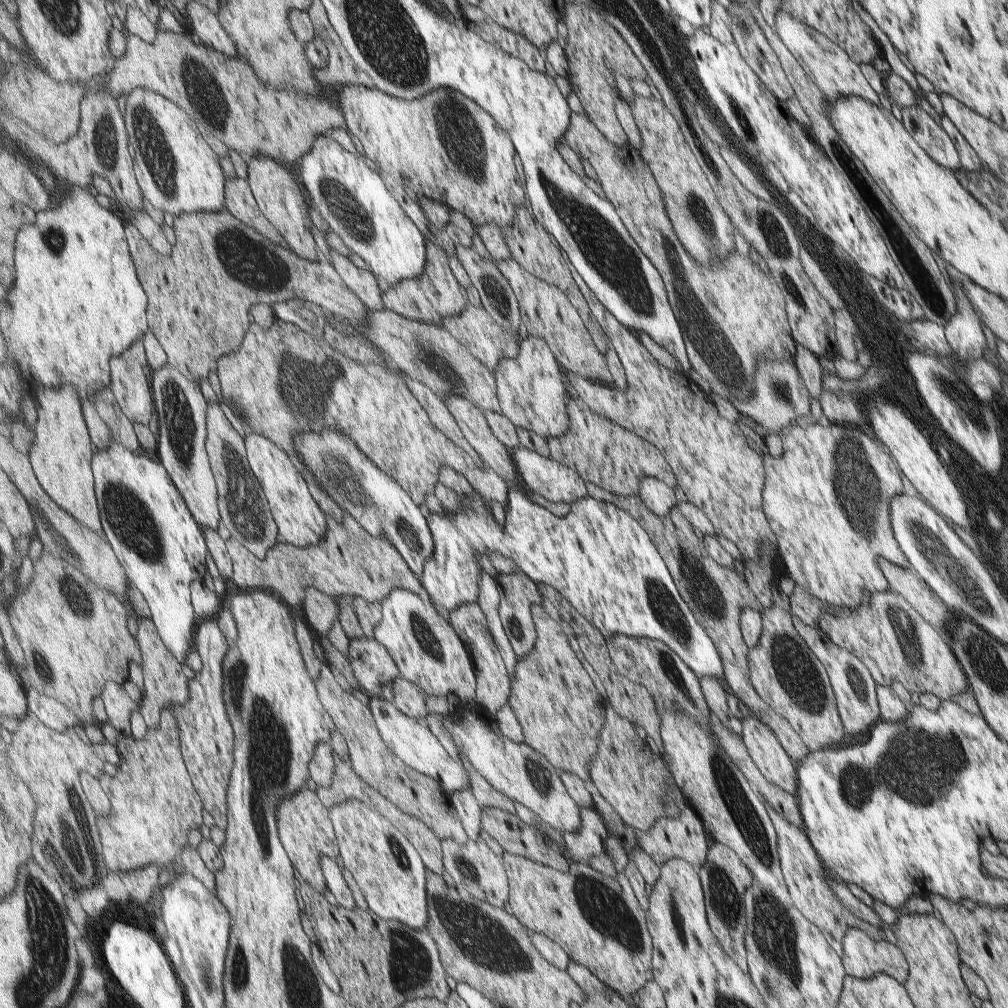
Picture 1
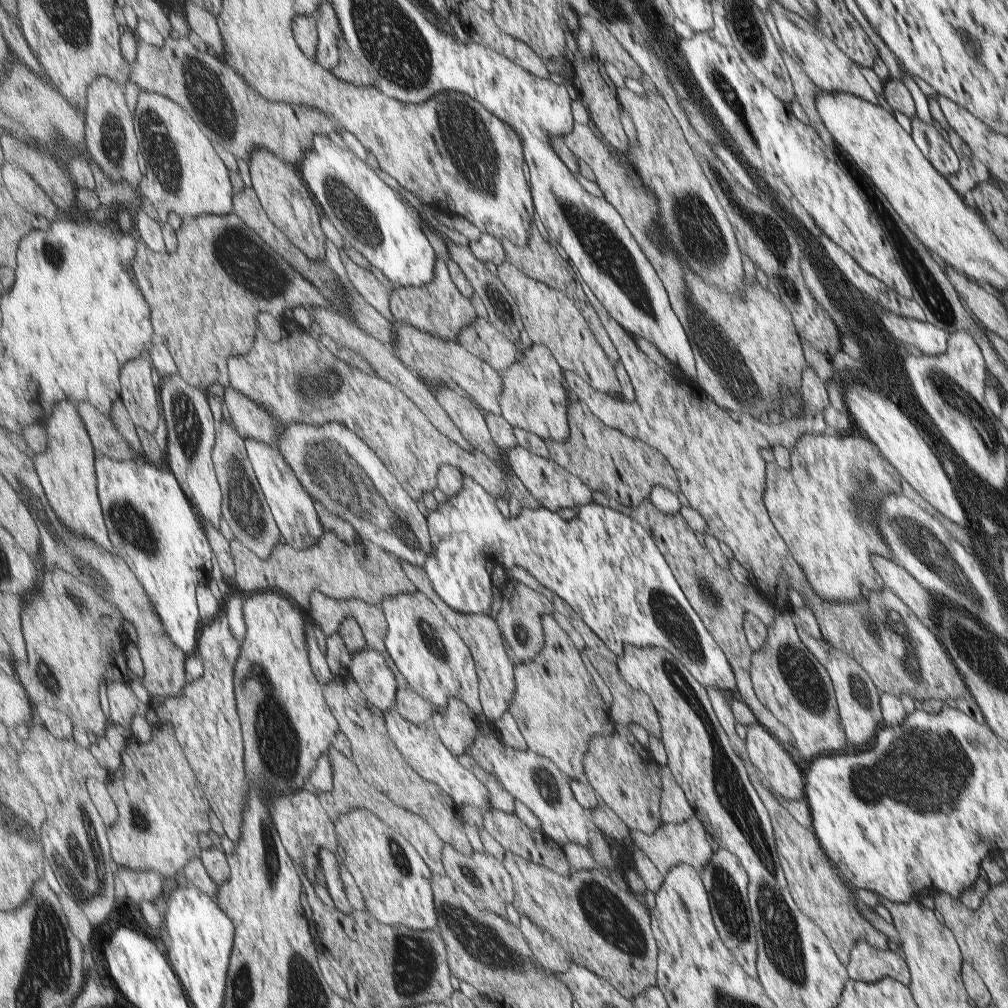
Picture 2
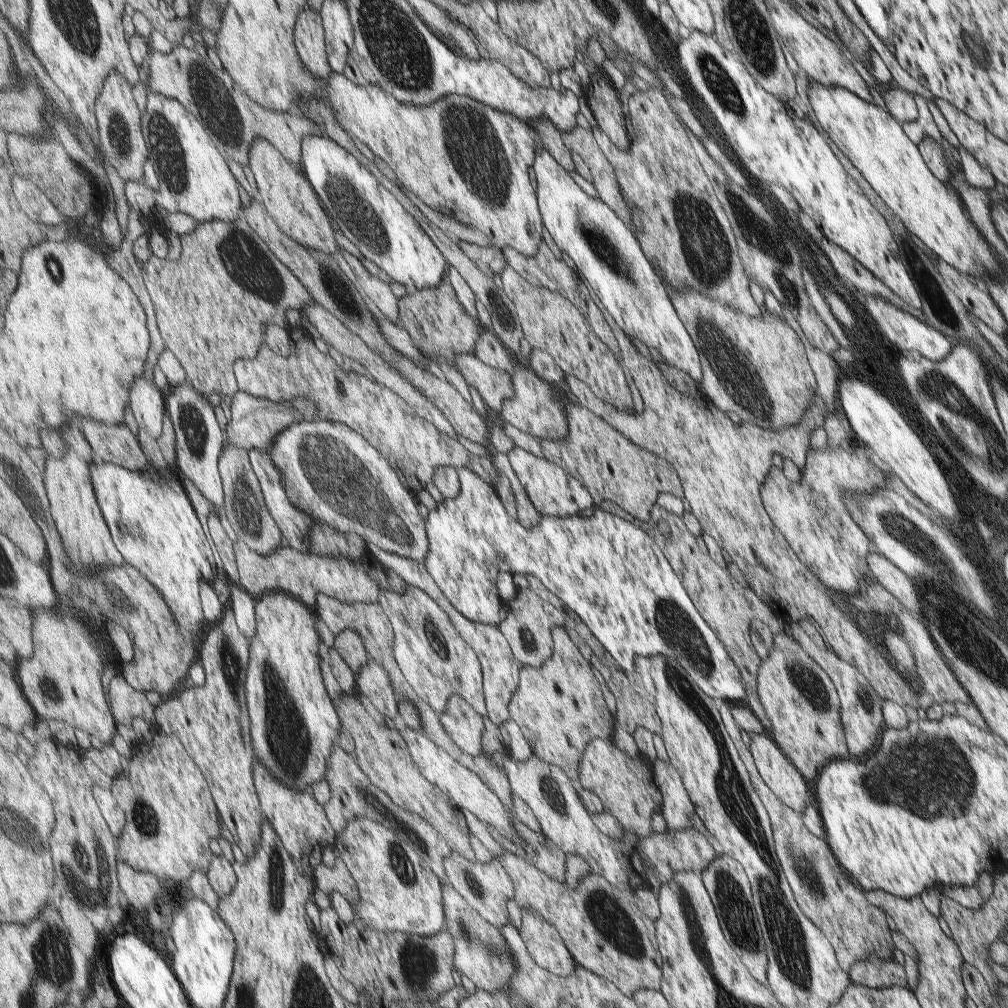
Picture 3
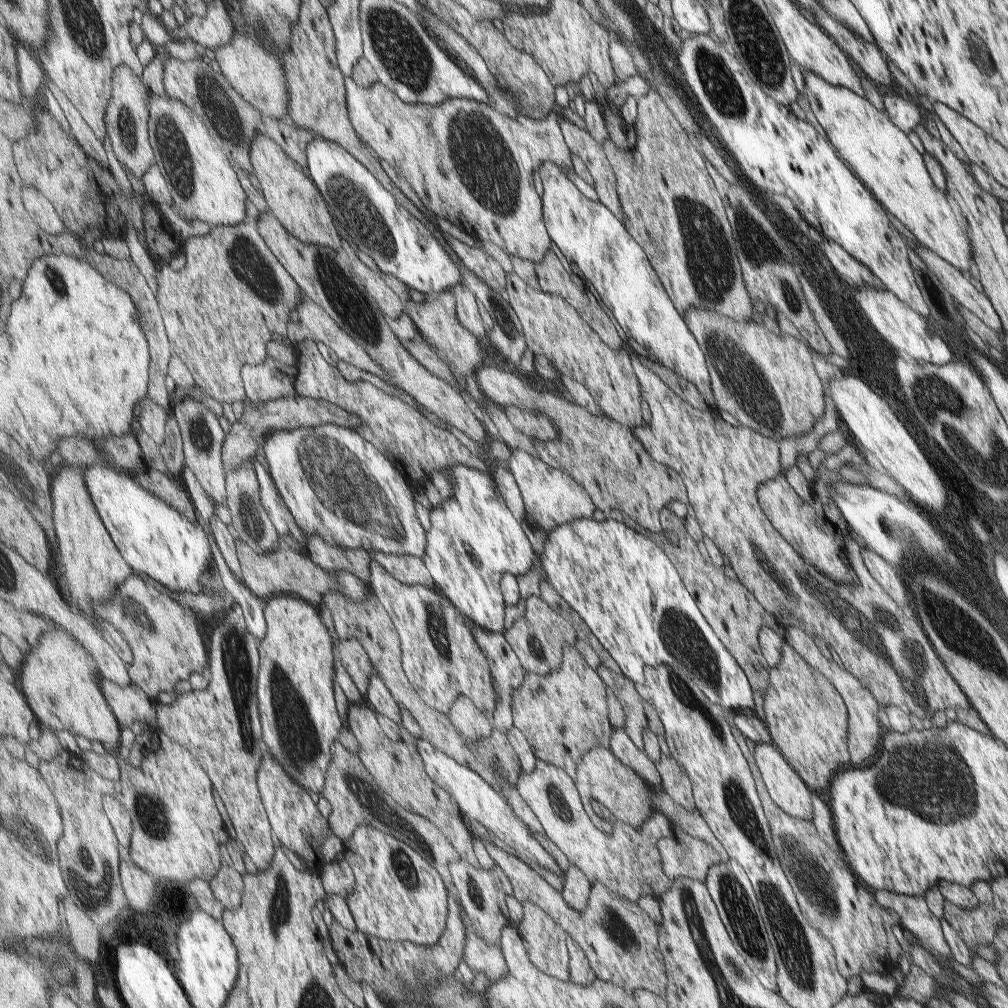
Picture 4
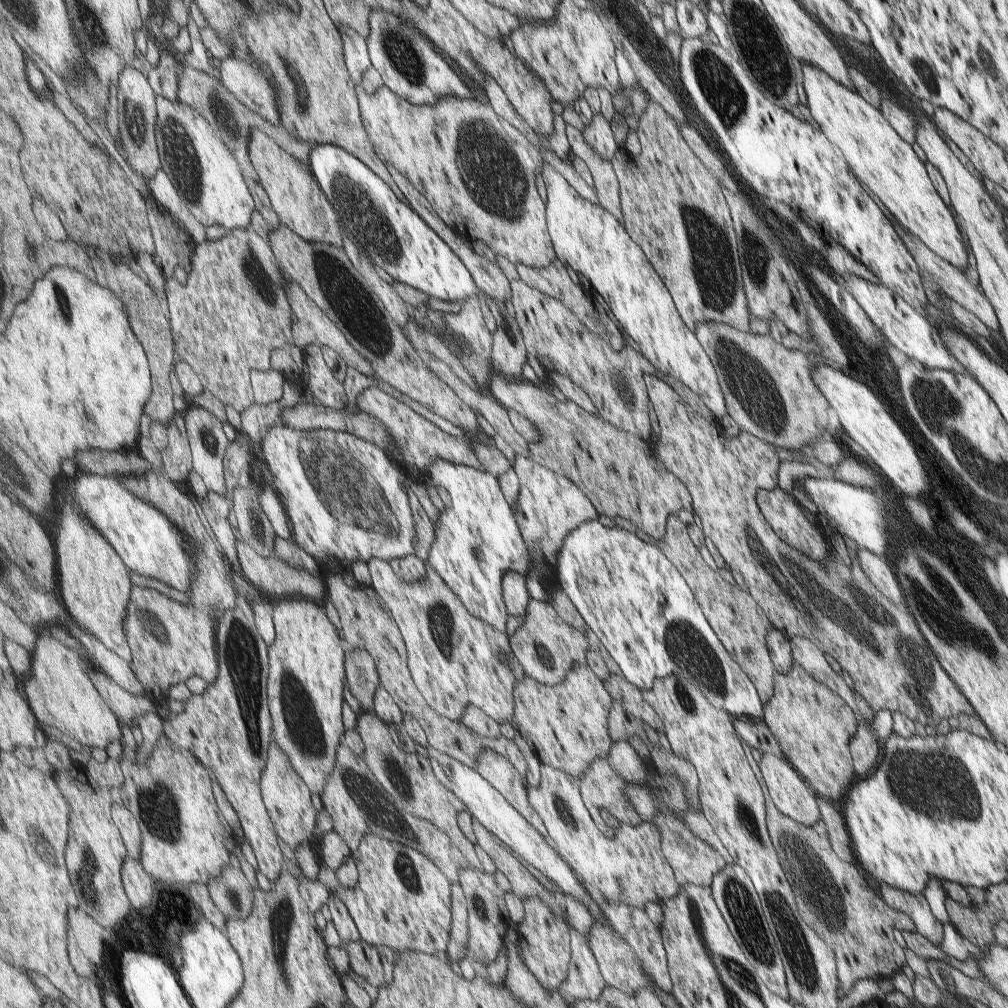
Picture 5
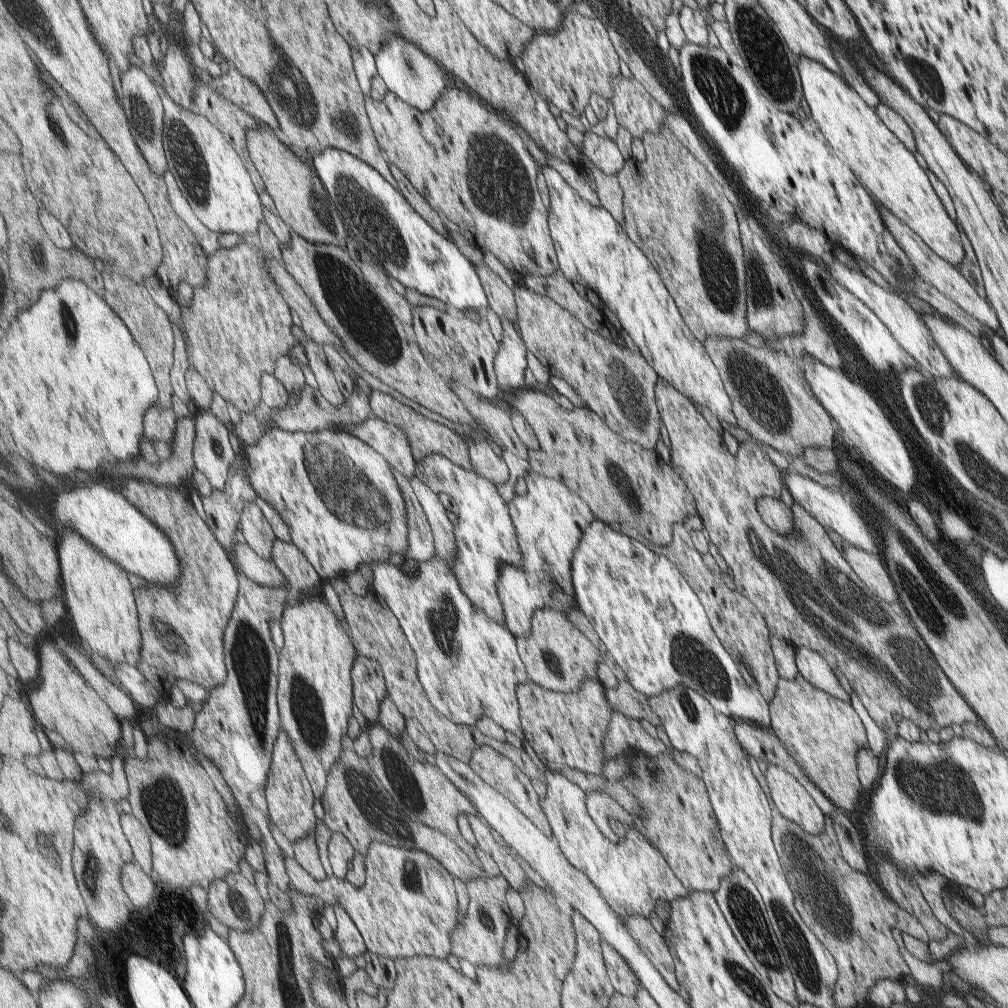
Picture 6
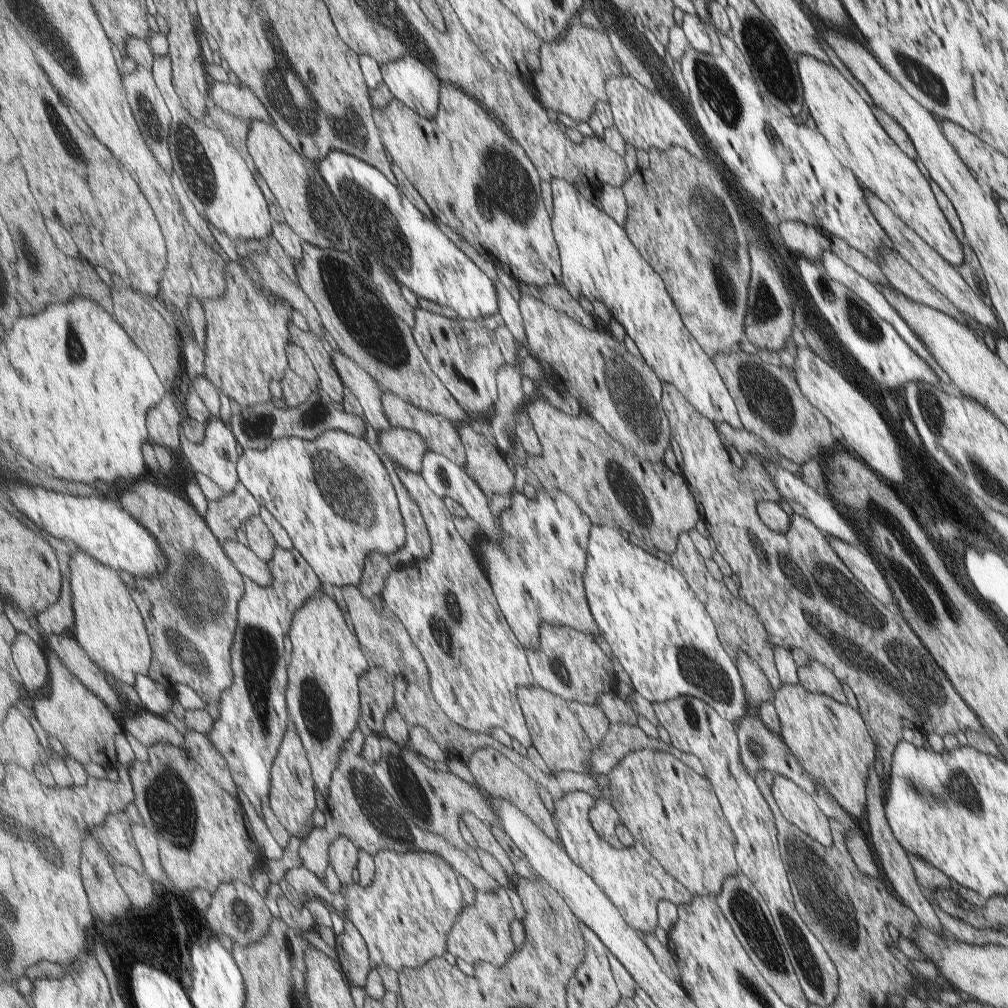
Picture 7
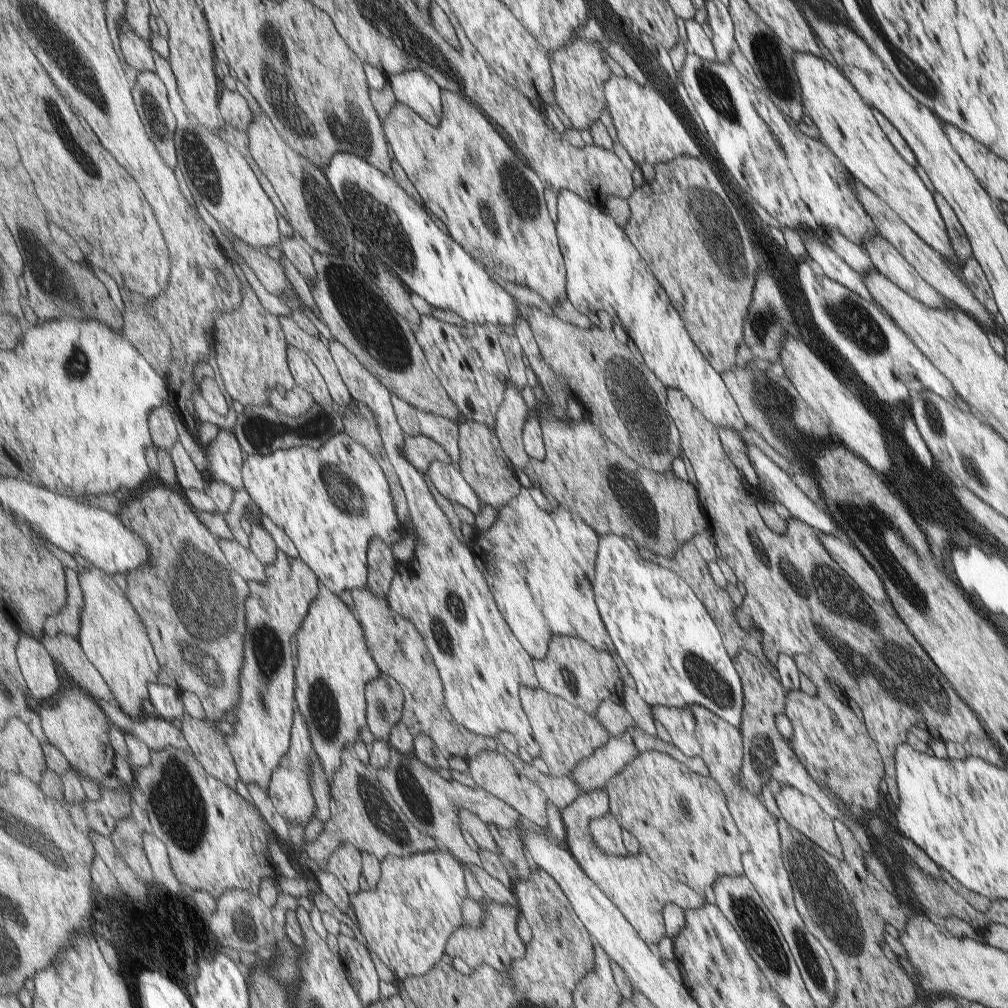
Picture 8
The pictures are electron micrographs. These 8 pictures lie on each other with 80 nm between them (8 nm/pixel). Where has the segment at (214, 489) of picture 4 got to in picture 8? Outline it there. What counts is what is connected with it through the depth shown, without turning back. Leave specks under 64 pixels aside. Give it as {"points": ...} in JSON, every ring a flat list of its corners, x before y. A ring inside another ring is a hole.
{"points":[[181,420,177,426,187,452,205,476,209,474,215,481,225,482,234,490,246,488,243,472,246,460,234,432,222,430,209,446,201,446]]}

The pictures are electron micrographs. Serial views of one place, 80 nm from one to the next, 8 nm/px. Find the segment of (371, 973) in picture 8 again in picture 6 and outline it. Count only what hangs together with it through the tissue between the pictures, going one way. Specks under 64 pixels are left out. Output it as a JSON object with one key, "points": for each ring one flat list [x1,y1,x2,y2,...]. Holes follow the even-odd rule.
{"points":[[341,905,333,907,337,917,337,929,335,937,338,941,342,956,347,958,357,958,367,953,367,945,361,931,357,930,355,922]]}

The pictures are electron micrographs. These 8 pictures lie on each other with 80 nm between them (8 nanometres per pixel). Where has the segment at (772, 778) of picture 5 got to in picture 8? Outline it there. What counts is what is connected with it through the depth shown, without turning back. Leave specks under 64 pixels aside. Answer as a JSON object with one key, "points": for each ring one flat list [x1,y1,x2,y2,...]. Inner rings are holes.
{"points":[[781,786,774,799,783,820,791,828,837,860,844,858,832,819,815,799,785,786]]}

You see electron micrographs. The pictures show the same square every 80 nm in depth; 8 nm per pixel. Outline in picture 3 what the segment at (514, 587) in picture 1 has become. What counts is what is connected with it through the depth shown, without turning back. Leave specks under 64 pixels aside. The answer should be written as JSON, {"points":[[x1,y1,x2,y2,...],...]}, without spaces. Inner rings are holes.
{"points":[[531,589,519,590,516,599,508,606,507,618,499,627,513,649,514,658,522,667,542,667,554,655,553,629,564,627,567,624,567,617]]}

